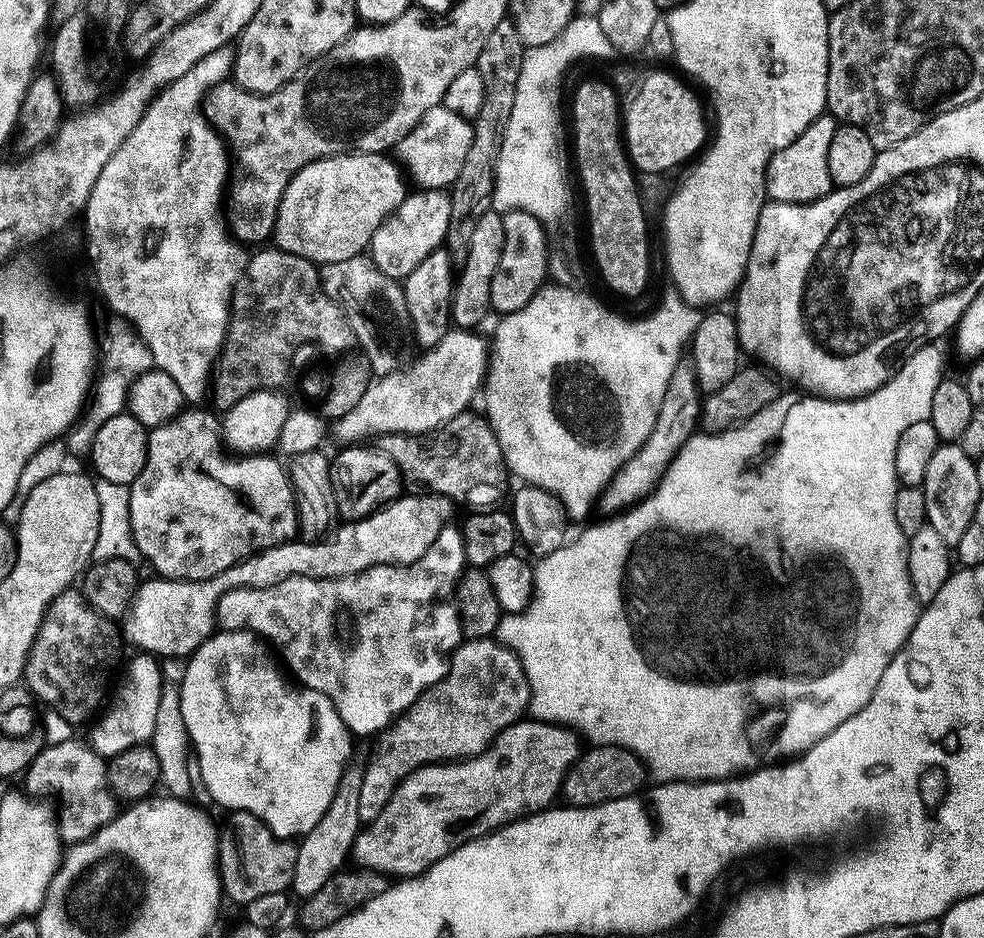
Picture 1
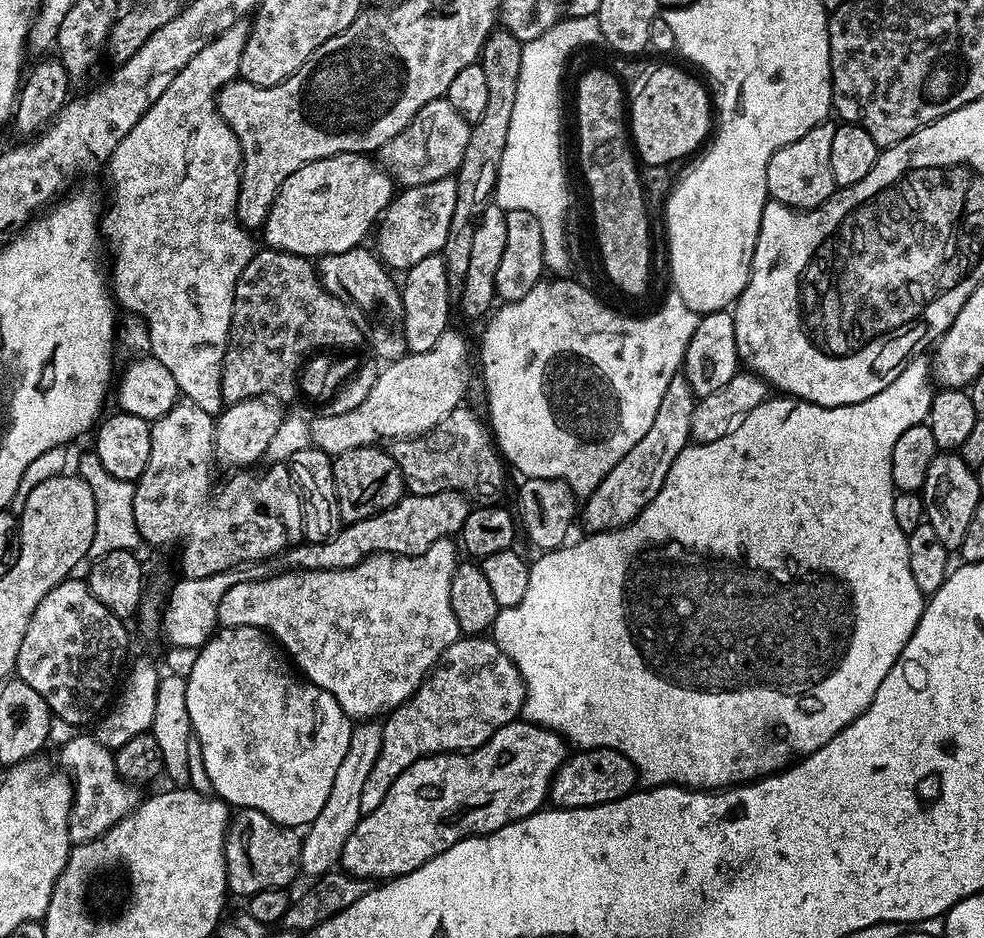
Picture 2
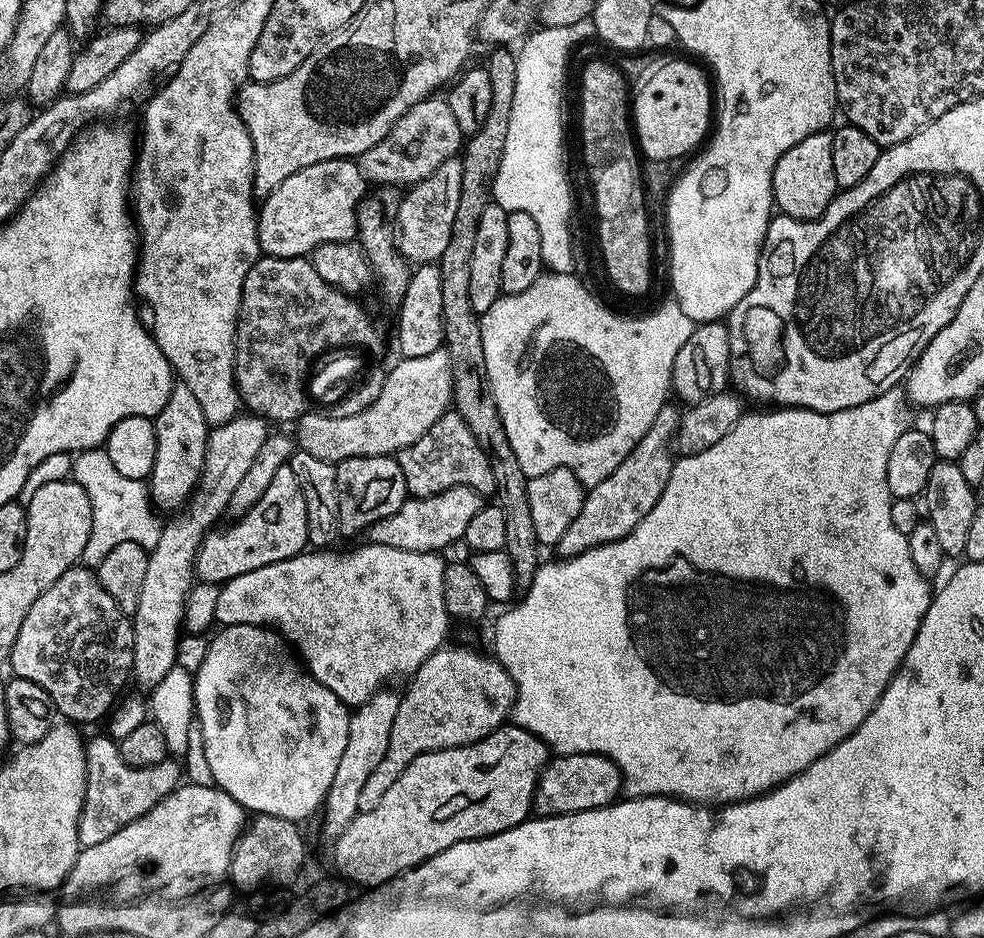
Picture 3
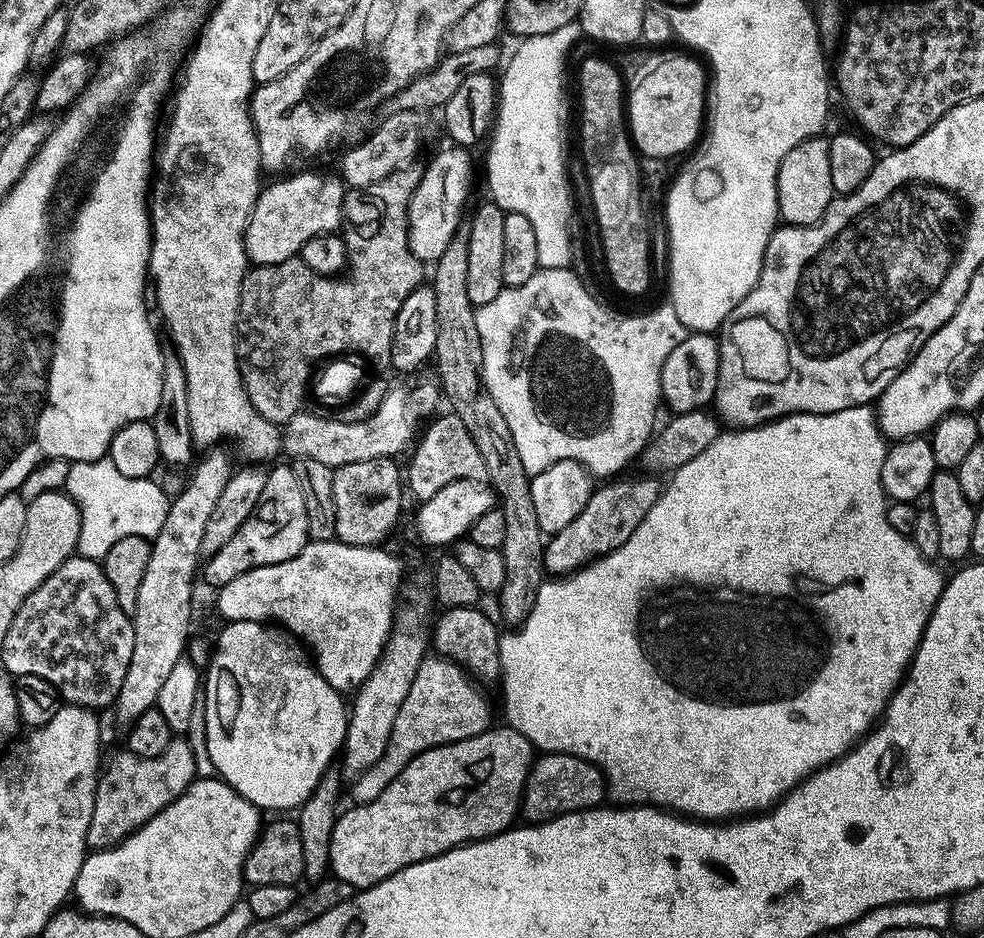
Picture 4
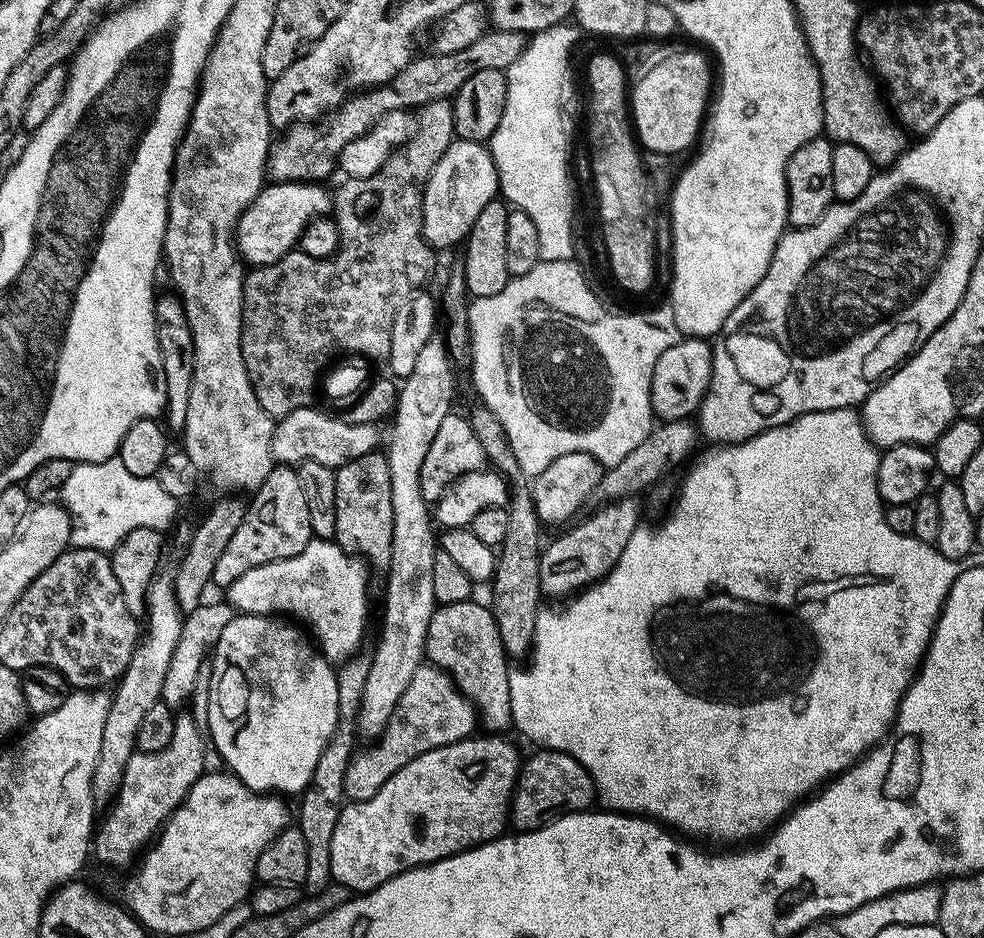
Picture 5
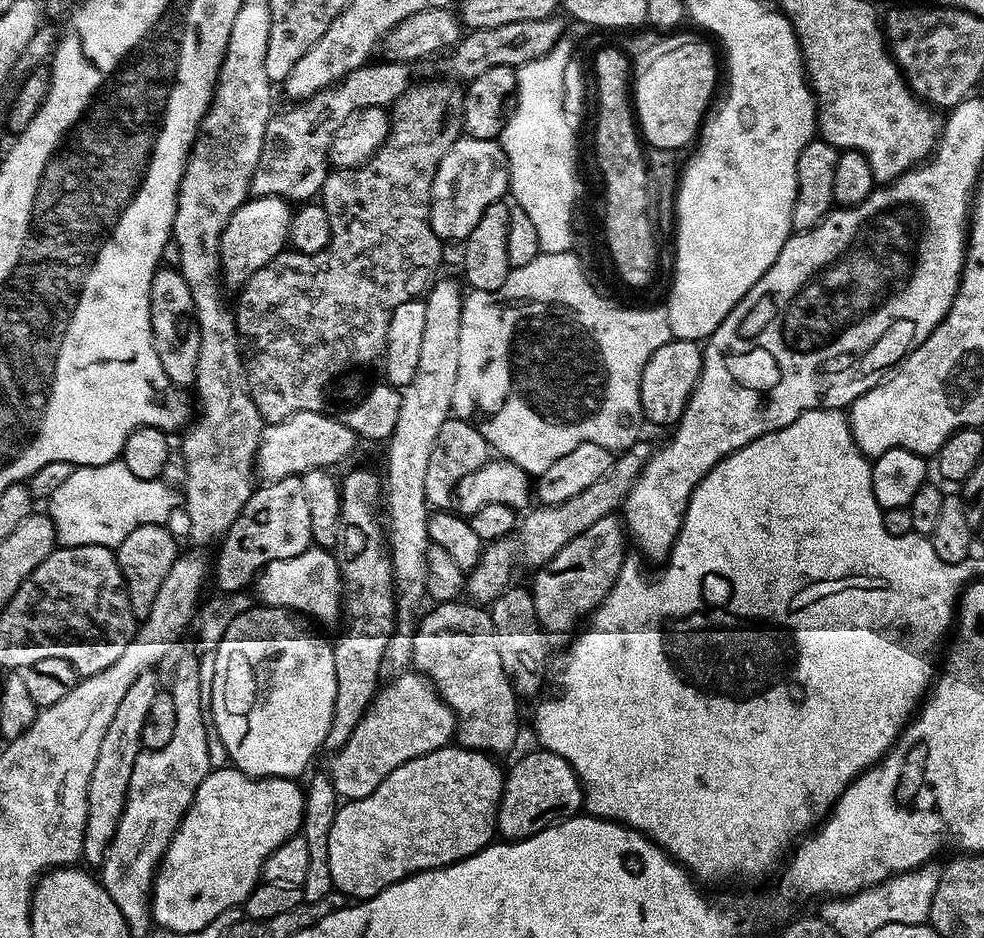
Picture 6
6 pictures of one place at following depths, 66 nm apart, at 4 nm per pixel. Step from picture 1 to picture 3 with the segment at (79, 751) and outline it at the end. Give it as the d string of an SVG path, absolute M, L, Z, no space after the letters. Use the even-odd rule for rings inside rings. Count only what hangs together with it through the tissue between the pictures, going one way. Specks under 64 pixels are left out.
M107 734L89 739L84 745L86 754L86 798L80 821L78 838L81 848L98 846L106 838L118 834L122 826L142 818L162 798L166 798L182 783L180 768L175 759L158 762L158 766L135 768L122 758L120 745Z

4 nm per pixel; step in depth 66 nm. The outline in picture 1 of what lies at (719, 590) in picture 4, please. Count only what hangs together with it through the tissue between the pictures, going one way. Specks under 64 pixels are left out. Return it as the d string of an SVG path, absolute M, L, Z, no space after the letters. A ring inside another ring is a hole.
M920 346L915 349L916 353L905 362L901 363L889 375L880 388L873 389L864 395L855 398L825 398L820 394L805 395L805 400L796 400L789 406L787 399L775 400L770 406L766 406L758 414L737 424L735 428L728 428L724 432L711 434L693 434L678 450L678 454L672 459L668 469L664 471L656 489L645 496L643 500L632 505L631 508L604 518L601 524L592 524L585 532L580 532L576 537L569 539L564 547L554 550L549 556L539 557L535 561L534 571L536 574L536 590L534 599L524 612L504 614L500 617L500 624L496 627L495 639L508 645L522 662L524 673L528 675L528 685L532 691L532 697L528 703L528 712L535 719L548 720L552 724L563 724L575 730L581 737L592 739L593 745L617 744L620 748L629 748L636 756L644 761L644 767L648 769L651 779L656 782L699 782L702 780L723 780L735 777L737 774L747 774L755 769L771 766L785 758L796 758L813 748L826 734L830 734L846 718L858 714L866 702L874 694L878 682L882 682L882 674L886 666L900 653L900 648L908 641L908 635L914 630L918 605L916 595L912 593L910 576L908 574L908 537L898 530L898 522L894 519L894 498L898 481L894 470L894 454L898 450L898 438L902 438L906 426L914 426L914 422L922 422L930 418L930 402L934 399L934 386L945 375L944 356L936 349L936 346Z

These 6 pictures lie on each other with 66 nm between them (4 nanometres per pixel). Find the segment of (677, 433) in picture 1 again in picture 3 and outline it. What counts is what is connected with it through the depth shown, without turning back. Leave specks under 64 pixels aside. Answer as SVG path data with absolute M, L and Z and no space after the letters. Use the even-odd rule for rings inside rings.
M667 402L658 410L658 418L654 418L654 426L646 430L644 437L626 454L626 458L598 486L587 489L582 502L582 510L578 510L578 518L566 526L566 534L558 538L554 545L557 557L577 556L591 548L597 548L610 542L618 542L654 510L658 498L662 498L662 490L666 490L666 482L670 482L674 463L674 445L676 432L680 428L681 409L676 409L672 402Z

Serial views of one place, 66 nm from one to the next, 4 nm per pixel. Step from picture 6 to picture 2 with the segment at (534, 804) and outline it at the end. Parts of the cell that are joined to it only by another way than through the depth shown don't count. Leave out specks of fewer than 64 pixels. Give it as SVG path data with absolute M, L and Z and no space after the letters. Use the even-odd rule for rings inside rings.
M586 748L573 751L558 769L552 779L550 800L557 808L593 808L630 795L637 784L637 770L626 754L613 748Z

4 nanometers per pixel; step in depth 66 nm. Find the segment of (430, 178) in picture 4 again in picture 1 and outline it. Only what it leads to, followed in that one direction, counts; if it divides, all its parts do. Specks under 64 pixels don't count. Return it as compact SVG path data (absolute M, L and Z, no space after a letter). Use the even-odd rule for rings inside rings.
M417 190L405 196L402 206L389 214L374 234L370 258L390 278L403 282L431 252L445 243L450 226L450 202L440 190Z

